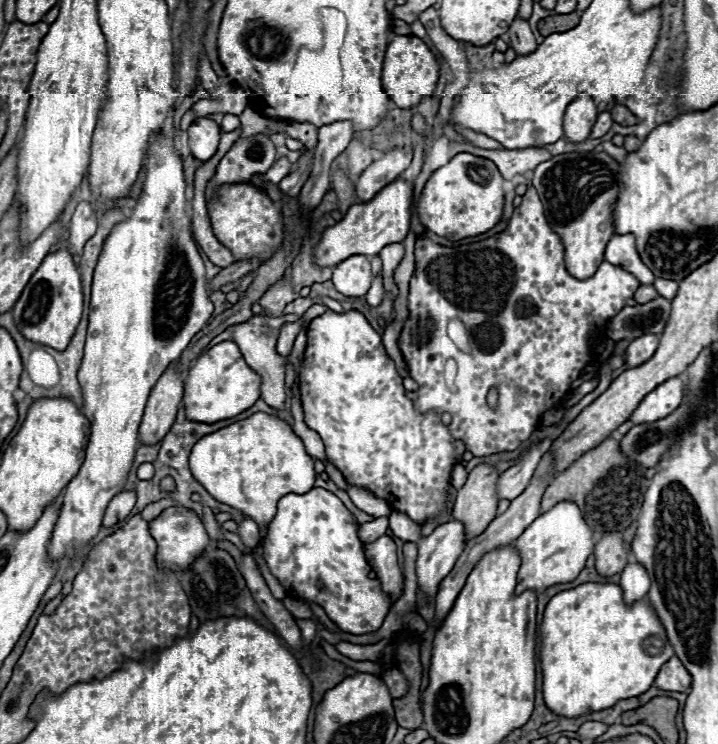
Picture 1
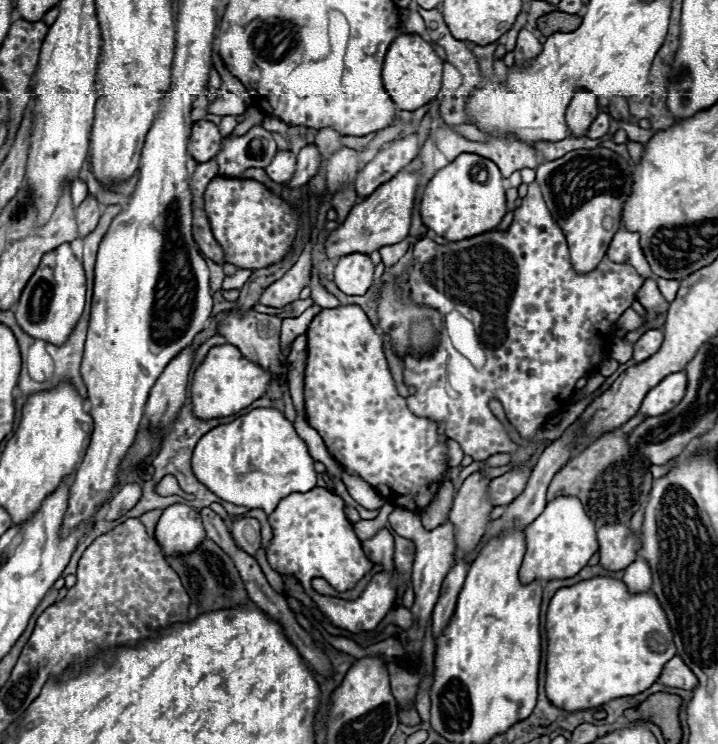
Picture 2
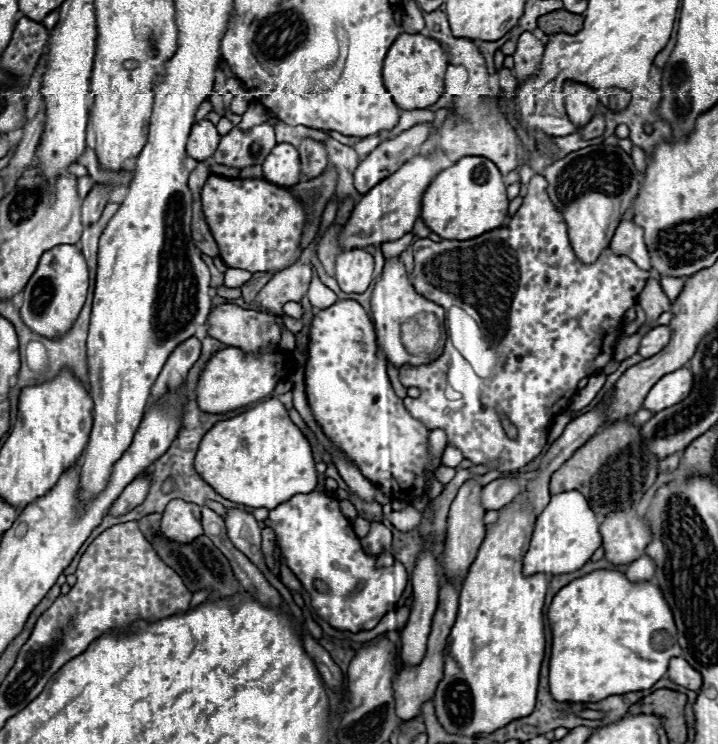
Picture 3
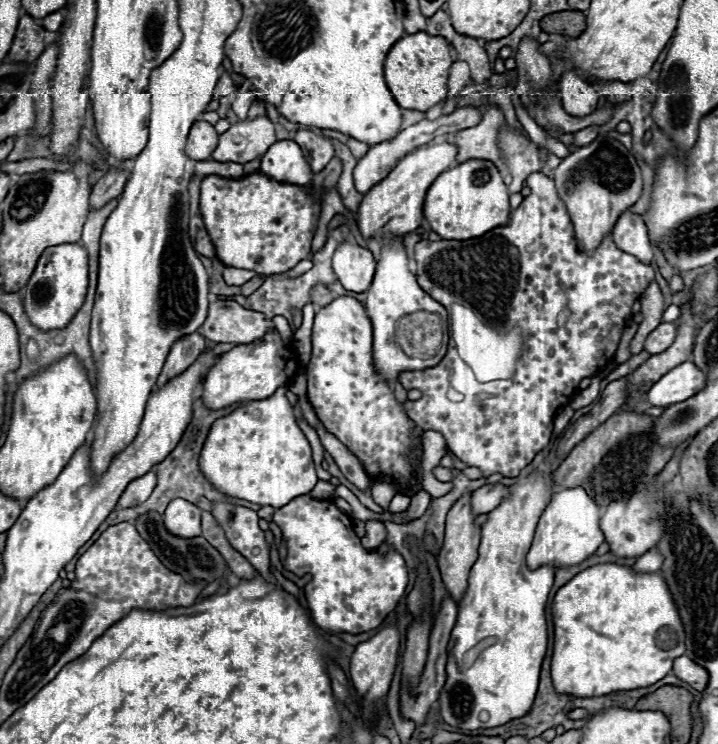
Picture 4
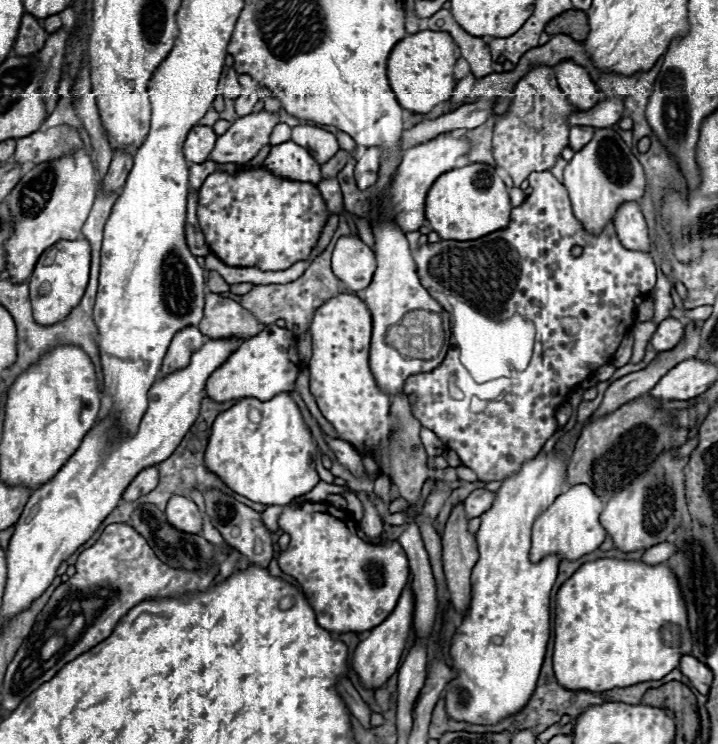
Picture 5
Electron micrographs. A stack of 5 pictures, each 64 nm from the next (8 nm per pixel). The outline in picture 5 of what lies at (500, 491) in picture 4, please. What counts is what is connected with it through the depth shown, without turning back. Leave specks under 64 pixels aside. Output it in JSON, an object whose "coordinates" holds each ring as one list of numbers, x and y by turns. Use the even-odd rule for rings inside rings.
{"coordinates":[[484,488,474,490,466,500,464,500,464,510,468,518,478,518,484,510,488,510,492,506,494,500,494,492,488,492]]}

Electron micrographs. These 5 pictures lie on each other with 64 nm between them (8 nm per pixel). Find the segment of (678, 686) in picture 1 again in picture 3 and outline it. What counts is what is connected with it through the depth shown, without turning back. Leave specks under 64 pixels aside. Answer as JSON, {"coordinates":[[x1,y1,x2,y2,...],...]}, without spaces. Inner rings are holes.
{"coordinates":[[682,656,670,660,666,676,672,682,676,682,680,686,686,686,690,690,700,690,700,686,702,686,702,674,696,668,692,668]]}

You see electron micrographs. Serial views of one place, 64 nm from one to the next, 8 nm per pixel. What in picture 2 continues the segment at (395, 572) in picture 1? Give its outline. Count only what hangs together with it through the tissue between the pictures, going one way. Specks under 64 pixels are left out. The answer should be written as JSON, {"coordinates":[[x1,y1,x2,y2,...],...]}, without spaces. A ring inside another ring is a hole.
{"coordinates":[[388,528,378,530,370,540,362,542,366,556,374,562,374,564,382,564,384,570,392,570,394,568,394,538,390,534]]}

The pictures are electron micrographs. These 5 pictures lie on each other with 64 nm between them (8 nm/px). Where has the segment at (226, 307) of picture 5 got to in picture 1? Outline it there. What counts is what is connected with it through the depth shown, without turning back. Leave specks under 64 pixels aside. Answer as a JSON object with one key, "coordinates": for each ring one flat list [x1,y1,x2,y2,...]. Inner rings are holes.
{"coordinates":[[254,314,250,320,246,322,240,322,240,324,234,324,232,326,232,342,238,344,244,360,250,364,250,368,254,368,260,376,262,376,262,400,266,404,270,404,276,414,286,420,290,426,292,426,292,416,288,416,284,412,284,398,286,398,286,392,284,392,284,364,286,364,286,358,280,356,276,352,276,340,278,340,278,334,280,334,280,326,286,322,295,322,298,320,296,315,278,316,278,318,272,318,272,316,262,316,262,314]]}

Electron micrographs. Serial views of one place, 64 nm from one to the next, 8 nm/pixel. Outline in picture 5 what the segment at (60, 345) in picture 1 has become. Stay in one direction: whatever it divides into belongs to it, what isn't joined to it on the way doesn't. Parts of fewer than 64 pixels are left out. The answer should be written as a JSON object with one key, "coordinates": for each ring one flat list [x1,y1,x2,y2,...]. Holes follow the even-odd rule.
{"coordinates":[[86,238,78,240,58,240,40,256,28,284,30,284,30,300,34,320,42,326,56,324,64,320,70,310,80,302,90,272,90,244]]}

